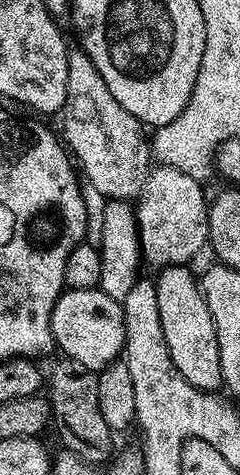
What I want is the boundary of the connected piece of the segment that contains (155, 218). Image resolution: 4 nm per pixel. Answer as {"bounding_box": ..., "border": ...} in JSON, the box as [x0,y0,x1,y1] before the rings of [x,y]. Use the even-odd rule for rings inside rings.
{"bounding_box":[60,48,208,267],"border":[[[80,48],[71,49],[68,56],[68,96],[60,111],[61,118],[61,137],[88,186],[90,181],[91,188],[103,194],[103,199],[136,204],[141,257],[147,267],[181,266],[207,249],[208,194],[206,198],[203,183],[174,167],[150,166],[152,146],[147,131],[108,92],[104,76]]]}

